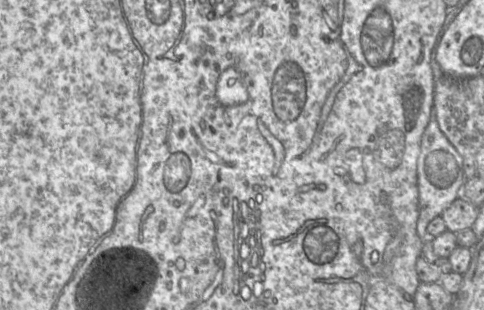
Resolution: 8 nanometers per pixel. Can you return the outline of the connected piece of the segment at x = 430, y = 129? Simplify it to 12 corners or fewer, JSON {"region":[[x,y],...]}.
{"region":[[432,107],[417,159],[416,229],[461,195],[463,157],[440,130]]}

